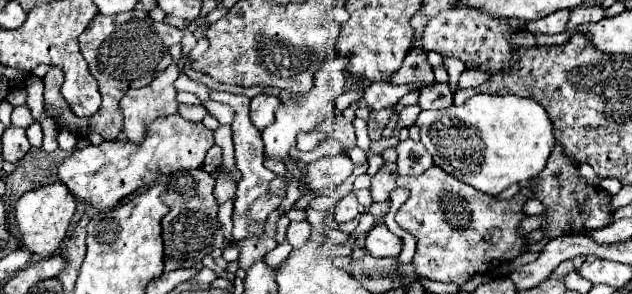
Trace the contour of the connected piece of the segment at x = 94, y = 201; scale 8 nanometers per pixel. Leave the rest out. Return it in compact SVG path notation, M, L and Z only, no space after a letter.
M178 114L166 116L152 122L152 126L146 130L146 138L142 144L112 140L102 142L100 146L76 148L58 164L58 180L64 182L76 198L96 206L98 210L114 208L120 198L154 182L162 174L170 174L180 168L200 168L212 144L212 130L208 130L204 124L188 122Z

